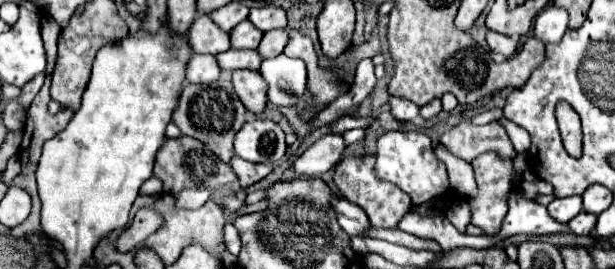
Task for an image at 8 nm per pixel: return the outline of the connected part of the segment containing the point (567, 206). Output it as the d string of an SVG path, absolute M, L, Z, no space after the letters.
M579 195L573 197L565 197L565 199L553 199L549 205L549 215L553 219L557 219L559 223L569 223L577 213L581 213L583 209L583 201Z

